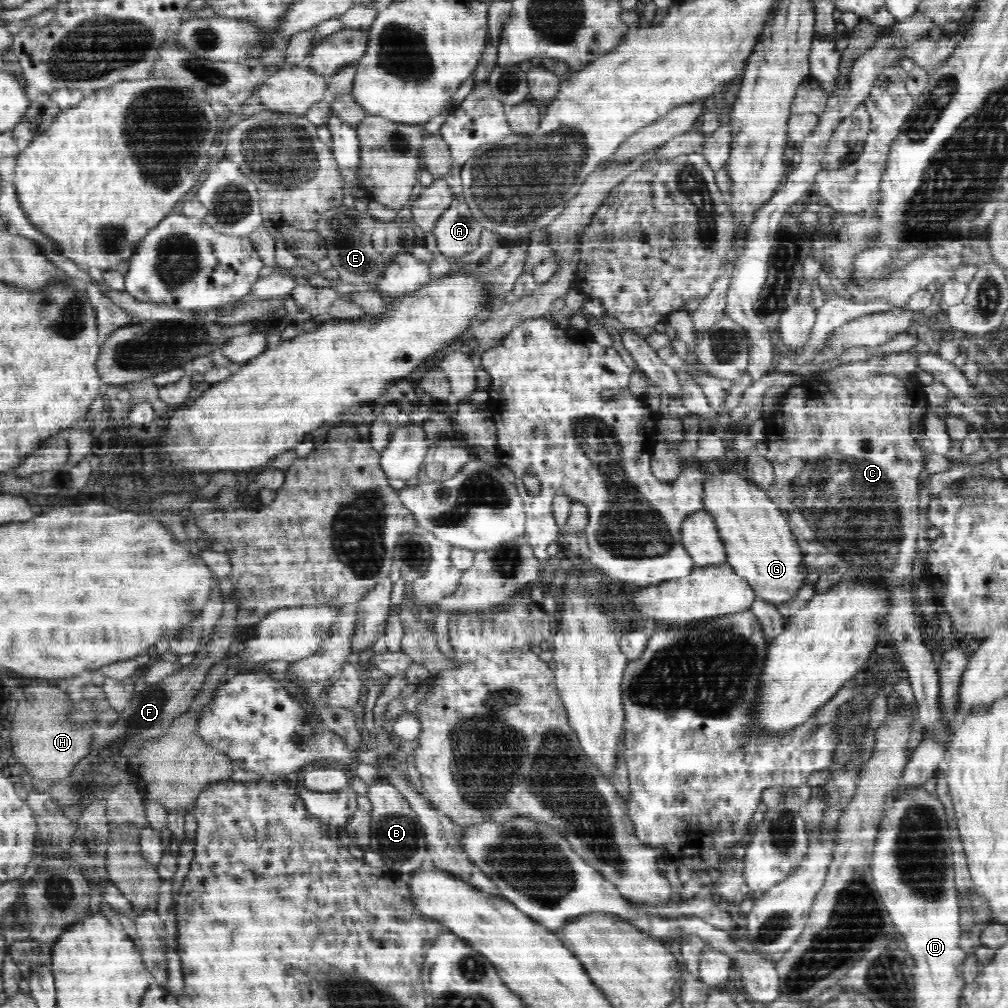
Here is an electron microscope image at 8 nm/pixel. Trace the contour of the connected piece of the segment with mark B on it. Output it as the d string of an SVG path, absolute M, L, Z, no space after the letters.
M387 780L378 781L369 786L369 799L373 804L371 810L372 836L370 848L372 852L378 852L378 856L384 860L388 870L396 872L416 872L422 868L424 856L426 856L426 831L419 815L411 803L407 801L406 795Z

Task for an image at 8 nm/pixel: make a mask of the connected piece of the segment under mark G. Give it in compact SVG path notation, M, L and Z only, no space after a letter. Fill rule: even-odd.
M731 470L722 471L719 475L707 474L706 479L704 489L706 502L703 508L711 510L711 513L715 515L719 534L727 543L727 563L749 582L756 598L776 606L792 604L798 598L798 592L802 590L802 586L806 584L810 570L804 562L803 550L800 548L797 536L793 534L784 513L775 502L772 502L767 491L758 488L750 480L743 479L741 475Z

